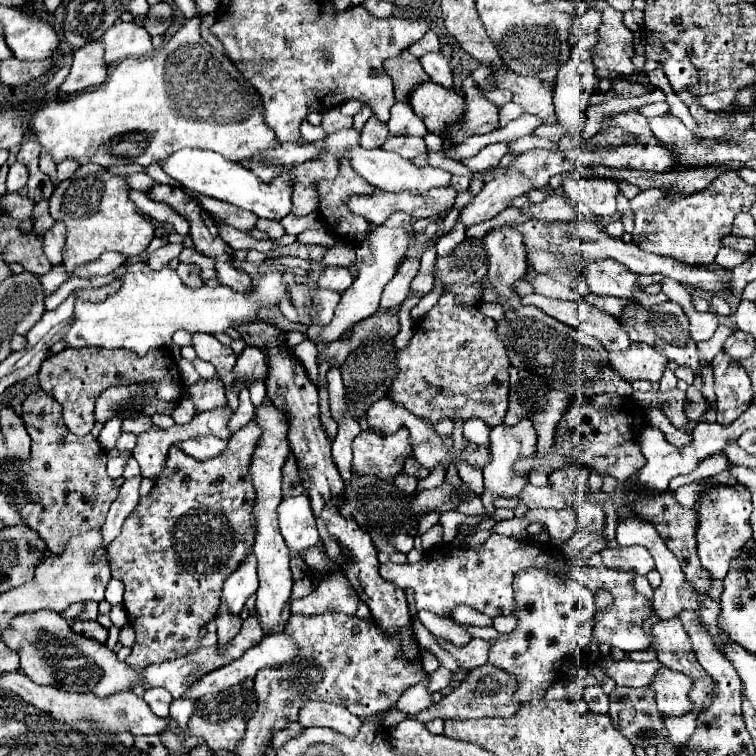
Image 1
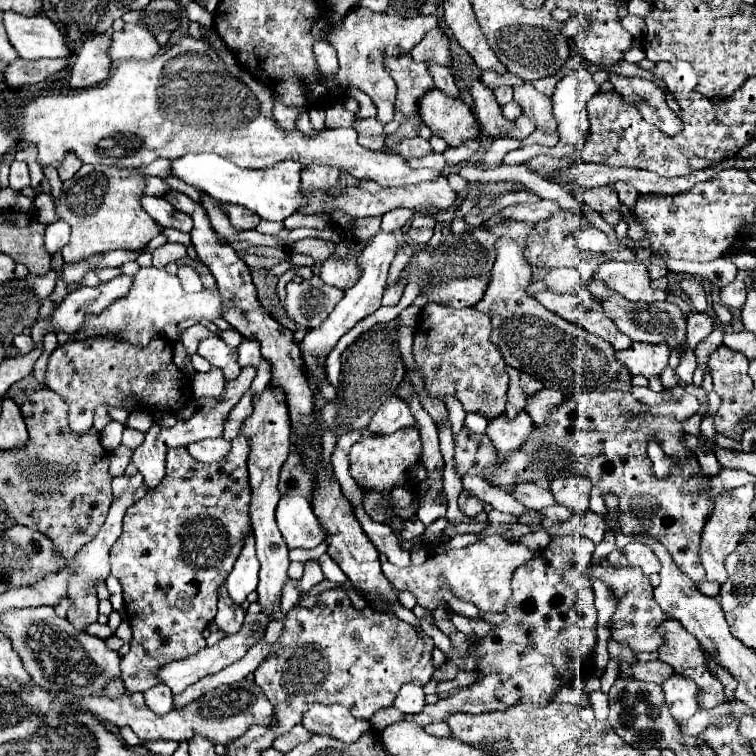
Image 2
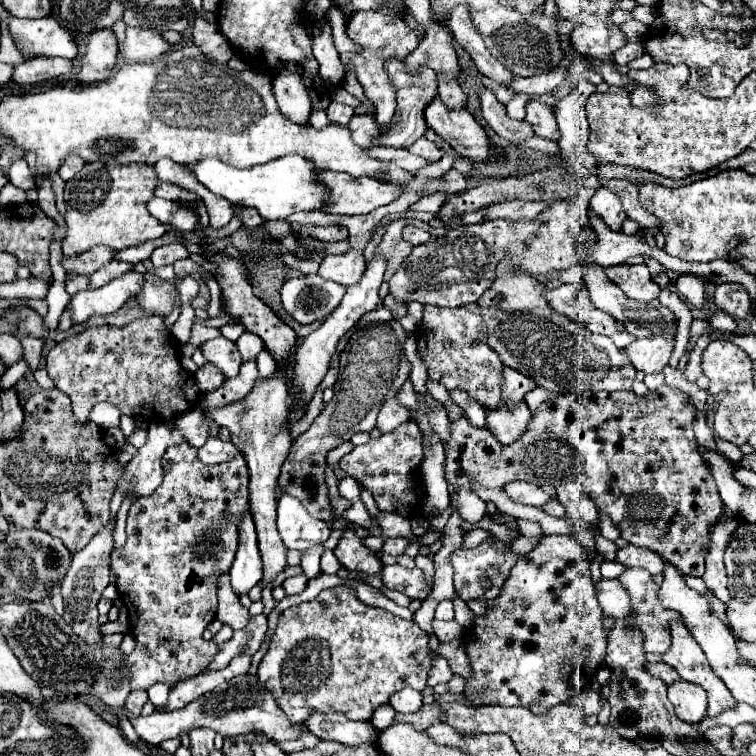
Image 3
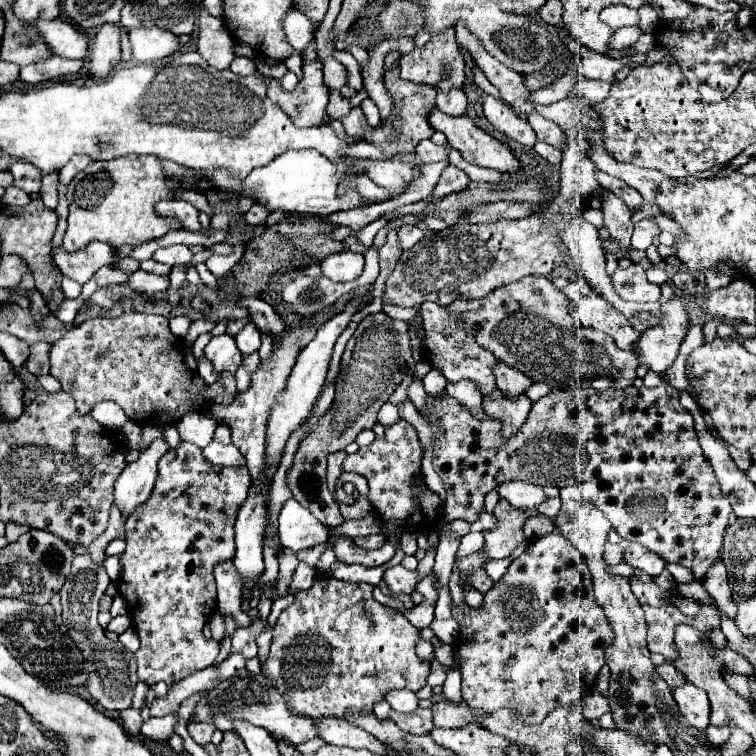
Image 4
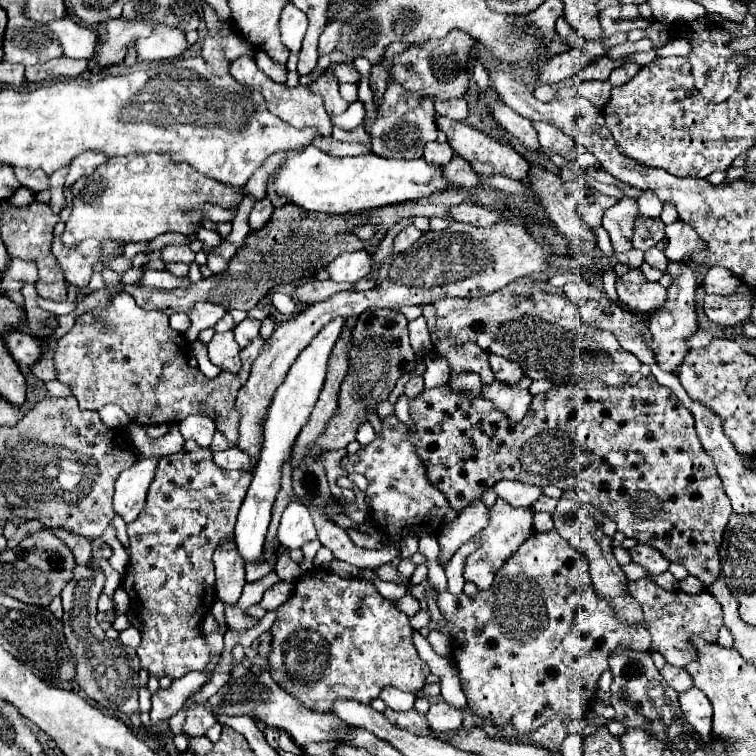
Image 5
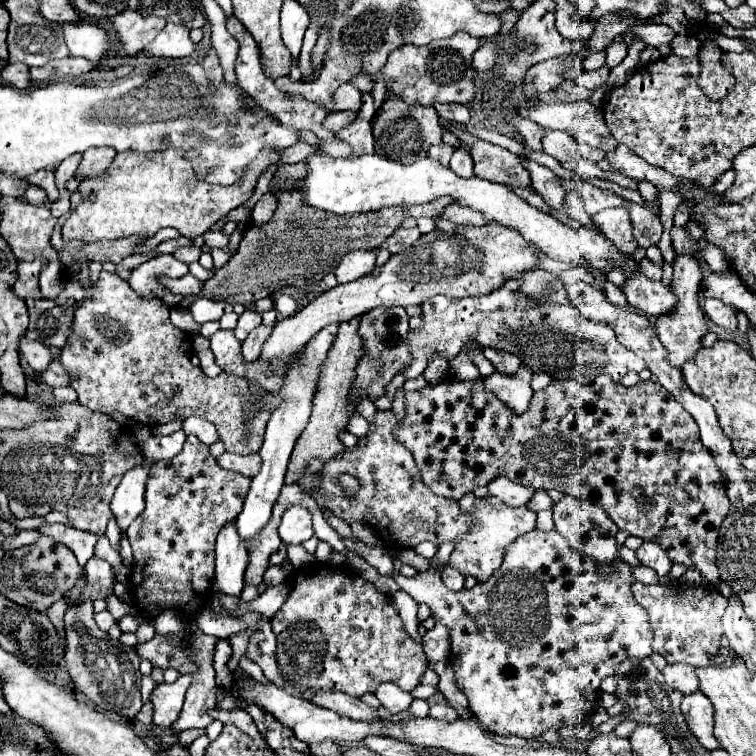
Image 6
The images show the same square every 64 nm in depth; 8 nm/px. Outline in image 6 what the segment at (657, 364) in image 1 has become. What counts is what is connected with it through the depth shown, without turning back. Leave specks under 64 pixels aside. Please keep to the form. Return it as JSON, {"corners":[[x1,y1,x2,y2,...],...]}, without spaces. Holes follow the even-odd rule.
{"corners":[[692,254,676,256,676,260,674,260,674,278,670,282,670,288,672,288,678,304,656,318,656,334,662,342,662,346,666,348,666,360,668,360,670,366,676,366,676,368,680,368,700,348,698,342,708,332,706,318,704,318,704,314,700,310,700,304,698,304,700,280,702,280,702,268,698,266,696,258]]}

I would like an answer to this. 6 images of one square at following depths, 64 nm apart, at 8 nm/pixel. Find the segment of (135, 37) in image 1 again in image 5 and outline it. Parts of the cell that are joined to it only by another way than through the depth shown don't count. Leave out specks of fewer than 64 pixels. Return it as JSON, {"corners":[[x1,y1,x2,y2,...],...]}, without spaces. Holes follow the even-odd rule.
{"corners":[[164,24,156,26,152,30,152,36,136,40,136,52,140,62,178,58,182,52,186,52,186,48,188,42,184,38,184,32]]}

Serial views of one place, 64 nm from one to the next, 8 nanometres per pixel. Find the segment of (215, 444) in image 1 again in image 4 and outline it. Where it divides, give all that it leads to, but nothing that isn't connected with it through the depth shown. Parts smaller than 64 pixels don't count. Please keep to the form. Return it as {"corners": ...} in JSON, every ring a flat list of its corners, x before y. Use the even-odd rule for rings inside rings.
{"corners":[[212,440,204,450,202,450,204,458,212,464,220,464,220,466,236,466,236,464,244,464,244,456,240,456,240,450,234,444,220,444,216,440]]}

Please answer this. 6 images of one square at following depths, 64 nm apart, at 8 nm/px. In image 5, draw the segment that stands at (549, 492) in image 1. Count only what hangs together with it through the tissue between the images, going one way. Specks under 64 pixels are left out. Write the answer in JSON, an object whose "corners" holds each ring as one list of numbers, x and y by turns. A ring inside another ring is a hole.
{"corners":[[500,480,492,490,512,508,532,508,534,502,542,496,542,488,512,480]]}

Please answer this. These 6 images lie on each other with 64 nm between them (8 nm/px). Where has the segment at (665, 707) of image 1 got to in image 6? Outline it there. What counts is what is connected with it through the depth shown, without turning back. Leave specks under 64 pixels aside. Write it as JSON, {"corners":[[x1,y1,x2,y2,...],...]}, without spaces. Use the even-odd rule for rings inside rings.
{"corners":[[692,692,692,694,684,696,680,708,682,708,682,714,684,714,690,730,700,740,700,744,704,748,708,748,708,750,720,748,718,740,712,734,714,720,712,720,712,704,710,704,710,700,702,692]]}

